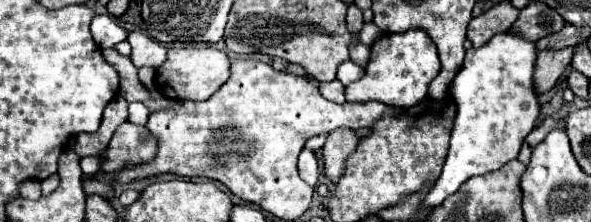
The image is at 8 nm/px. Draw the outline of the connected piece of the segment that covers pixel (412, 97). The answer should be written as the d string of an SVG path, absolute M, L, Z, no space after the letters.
M407 30L405 34L383 34L371 46L371 58L365 66L365 76L345 88L347 102L379 100L395 108L411 108L427 96L431 80L439 74L439 56L433 40L425 30Z

